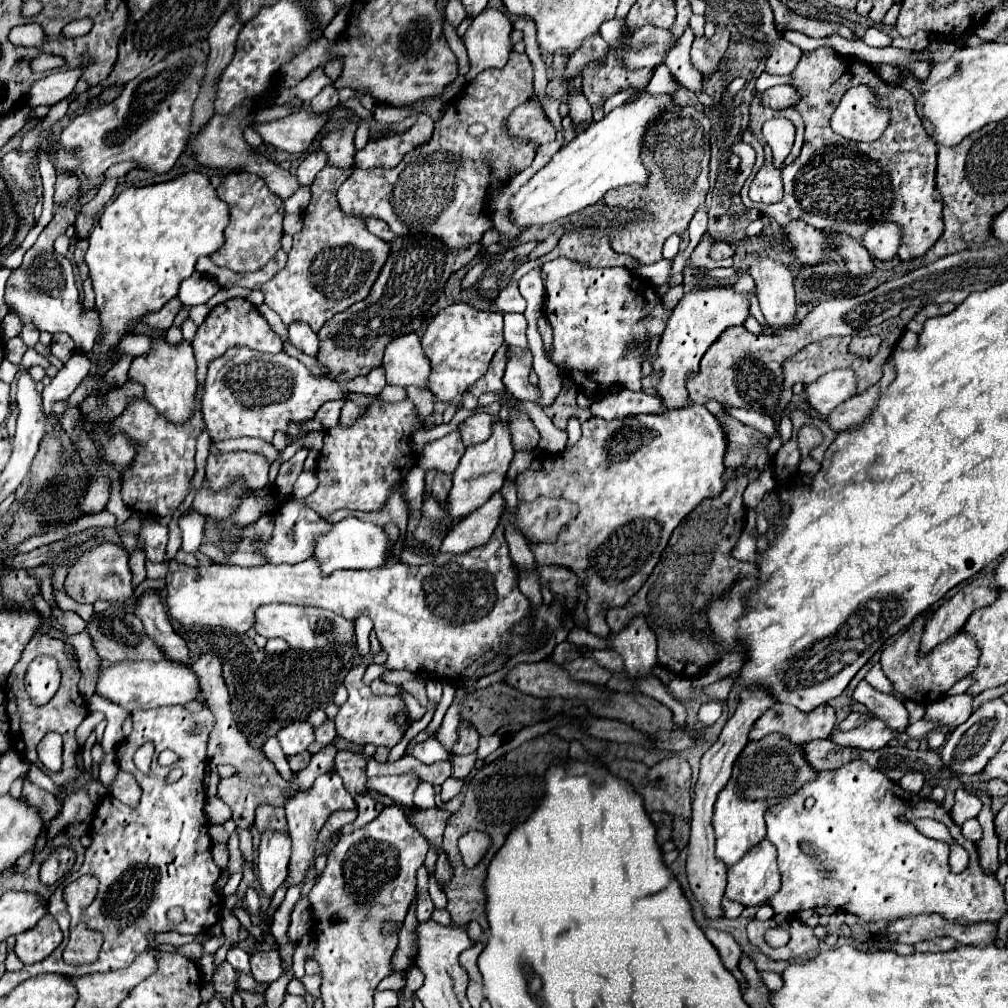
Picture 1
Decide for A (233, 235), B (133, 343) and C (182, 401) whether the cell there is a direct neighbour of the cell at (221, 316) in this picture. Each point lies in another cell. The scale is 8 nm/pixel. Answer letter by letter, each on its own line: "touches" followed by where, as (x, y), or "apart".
A: apart
B: apart
C: touches (195, 364)

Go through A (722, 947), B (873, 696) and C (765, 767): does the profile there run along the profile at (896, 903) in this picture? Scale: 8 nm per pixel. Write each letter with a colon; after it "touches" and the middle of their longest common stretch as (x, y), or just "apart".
A: apart
B: apart
C: touches (784, 799)

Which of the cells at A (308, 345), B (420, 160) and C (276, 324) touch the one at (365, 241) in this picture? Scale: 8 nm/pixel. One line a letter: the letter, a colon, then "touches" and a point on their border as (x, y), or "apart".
A: touches (306, 323)
B: touches (340, 206)
C: touches (276, 313)

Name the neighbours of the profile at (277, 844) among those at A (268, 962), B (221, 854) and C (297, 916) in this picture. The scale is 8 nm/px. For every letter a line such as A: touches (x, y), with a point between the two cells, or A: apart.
A: apart
B: apart
C: apart

